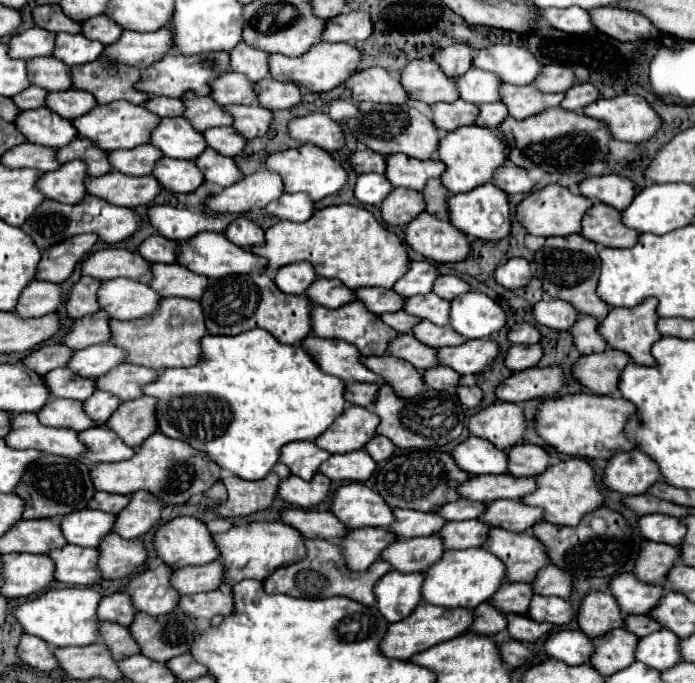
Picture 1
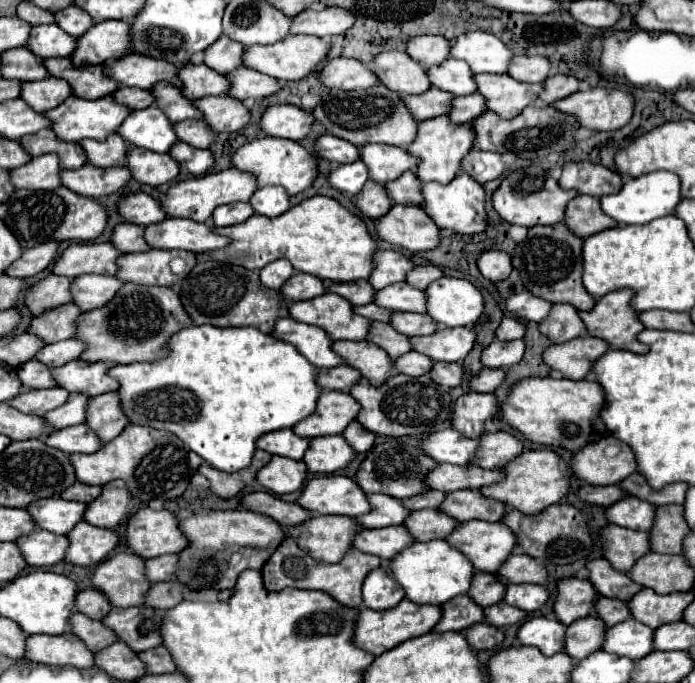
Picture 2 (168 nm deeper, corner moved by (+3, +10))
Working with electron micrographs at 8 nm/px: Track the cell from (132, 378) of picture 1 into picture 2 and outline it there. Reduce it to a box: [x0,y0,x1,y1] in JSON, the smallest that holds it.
[51,360,119,396]

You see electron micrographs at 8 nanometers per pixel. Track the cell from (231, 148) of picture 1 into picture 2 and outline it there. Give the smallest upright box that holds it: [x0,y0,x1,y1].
[175,120,215,148]

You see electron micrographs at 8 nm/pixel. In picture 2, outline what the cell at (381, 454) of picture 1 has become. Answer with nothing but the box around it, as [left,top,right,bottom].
[343,420,375,452]

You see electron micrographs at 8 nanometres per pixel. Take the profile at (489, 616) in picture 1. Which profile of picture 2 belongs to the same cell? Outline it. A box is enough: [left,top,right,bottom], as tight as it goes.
[433,594,483,632]

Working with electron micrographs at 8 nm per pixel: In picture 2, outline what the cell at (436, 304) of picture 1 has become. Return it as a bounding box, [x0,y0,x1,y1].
[373,282,425,312]

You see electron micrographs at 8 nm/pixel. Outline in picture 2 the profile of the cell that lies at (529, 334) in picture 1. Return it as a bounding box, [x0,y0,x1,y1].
[495,316,525,340]

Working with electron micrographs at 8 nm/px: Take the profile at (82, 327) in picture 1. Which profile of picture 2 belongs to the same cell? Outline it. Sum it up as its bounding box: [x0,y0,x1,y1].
[27,304,79,344]

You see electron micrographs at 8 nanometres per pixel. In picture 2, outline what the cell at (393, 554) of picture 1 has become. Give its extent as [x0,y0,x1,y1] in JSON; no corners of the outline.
[353,526,415,560]

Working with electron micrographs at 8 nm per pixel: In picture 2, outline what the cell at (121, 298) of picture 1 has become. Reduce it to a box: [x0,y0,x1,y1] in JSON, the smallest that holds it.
[71,276,123,312]

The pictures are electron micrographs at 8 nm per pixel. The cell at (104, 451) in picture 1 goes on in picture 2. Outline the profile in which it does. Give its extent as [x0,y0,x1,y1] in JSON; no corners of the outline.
[45,424,101,454]

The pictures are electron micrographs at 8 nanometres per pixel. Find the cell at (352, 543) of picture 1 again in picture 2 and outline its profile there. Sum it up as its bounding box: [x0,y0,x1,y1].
[285,516,359,562]

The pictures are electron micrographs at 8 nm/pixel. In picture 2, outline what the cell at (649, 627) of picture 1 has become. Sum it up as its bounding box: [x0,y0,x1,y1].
[595,596,631,626]

